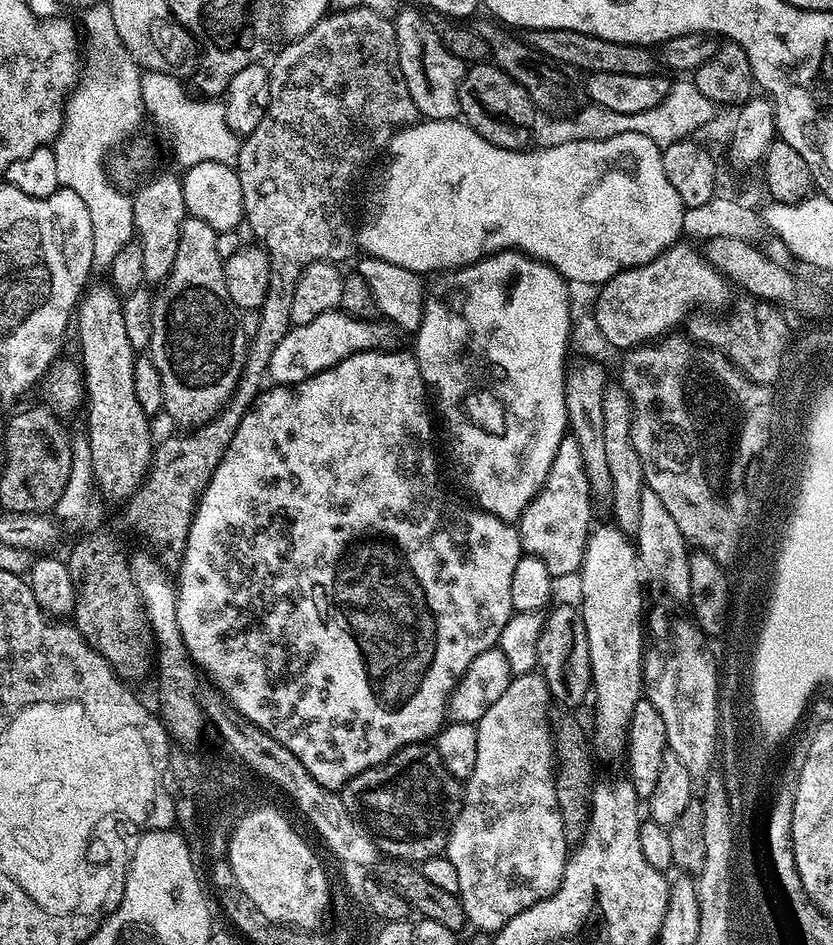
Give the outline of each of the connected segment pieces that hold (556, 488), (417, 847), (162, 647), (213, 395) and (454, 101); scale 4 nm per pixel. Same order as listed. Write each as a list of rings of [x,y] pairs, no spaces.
[[[565,434],[550,466],[550,474],[546,474],[546,482],[541,486],[539,494],[524,507],[518,521],[521,549],[544,562],[546,570],[550,570],[554,578],[568,576],[571,572],[572,575],[579,573],[580,563],[584,561],[584,547],[594,524],[590,520],[592,504],[594,502],[582,466],[578,442],[570,434]]]
[[[431,743],[408,744],[386,762],[359,772],[339,789],[346,810],[381,848],[384,842],[400,842],[401,860],[419,862],[441,855],[448,830],[460,812],[462,784],[442,766]]]
[[[147,554],[148,556],[129,555],[128,565],[130,566],[130,574],[134,578],[136,588],[140,591],[140,600],[144,603],[144,611],[148,615],[148,622],[152,626],[152,634],[155,643],[158,647],[154,652],[154,668],[158,673],[160,671],[160,708],[158,707],[158,715],[164,721],[168,735],[173,741],[179,742],[184,746],[192,746],[196,739],[200,736],[200,723],[206,720],[206,716],[200,713],[200,700],[196,697],[196,676],[198,677],[198,669],[192,662],[191,656],[186,650],[186,642],[180,633],[178,626],[178,614],[176,613],[176,594],[178,591],[177,585],[168,577],[168,572],[163,563],[155,555]]]
[[[185,218],[174,266],[159,285],[152,306],[153,337],[148,348],[161,375],[163,411],[184,430],[199,428],[223,410],[248,357],[250,336],[240,321],[242,312],[226,290],[224,260],[216,240],[218,233],[202,218]]]
[[[404,8],[394,16],[396,25],[396,41],[398,42],[398,62],[402,66],[402,78],[406,78],[406,87],[410,90],[410,98],[414,98],[414,106],[421,117],[430,120],[455,120],[460,116],[460,99],[458,90],[464,77],[466,66],[450,50],[446,50],[441,33],[435,32],[424,21],[420,12],[412,8]]]

